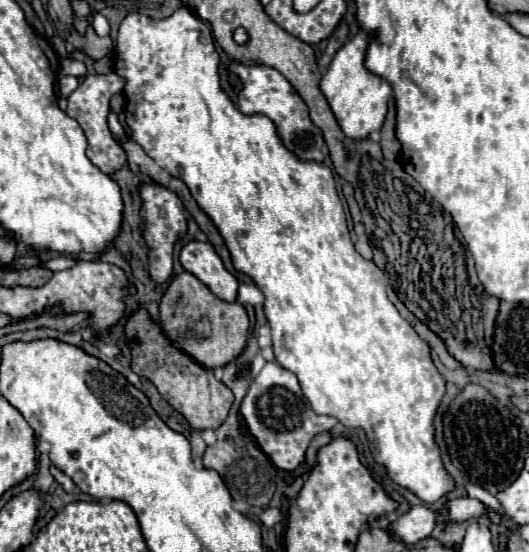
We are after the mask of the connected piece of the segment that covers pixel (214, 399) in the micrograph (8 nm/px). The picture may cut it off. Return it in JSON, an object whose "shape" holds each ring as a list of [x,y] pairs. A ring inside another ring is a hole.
{"shape":[[[145,310],[133,314],[127,322],[127,336],[135,338],[137,342],[131,348],[133,362],[131,368],[135,374],[145,376],[155,384],[159,394],[173,406],[179,414],[187,418],[193,430],[217,430],[221,422],[225,422],[229,408],[233,404],[233,392],[219,380],[215,380],[211,370],[205,370],[189,356],[181,354],[171,346],[171,342],[163,336],[159,324],[153,324]]]}

